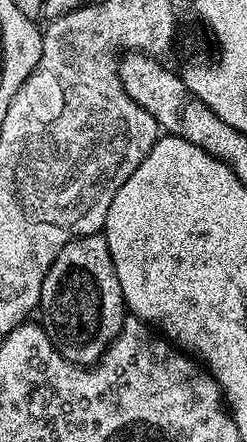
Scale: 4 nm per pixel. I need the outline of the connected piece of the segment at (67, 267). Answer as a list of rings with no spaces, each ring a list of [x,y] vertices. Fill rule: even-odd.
[[[94,232],[88,236],[73,238],[53,258],[53,266],[45,274],[45,282],[41,286],[41,298],[38,311],[43,312],[41,326],[53,346],[69,362],[94,366],[105,354],[105,350],[117,338],[123,329],[125,305],[121,294],[121,282],[117,282],[117,270],[113,266],[113,258],[109,254],[107,238],[103,232]]]

